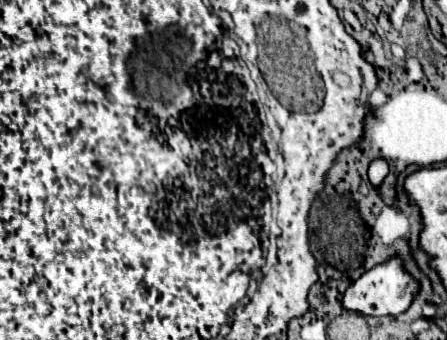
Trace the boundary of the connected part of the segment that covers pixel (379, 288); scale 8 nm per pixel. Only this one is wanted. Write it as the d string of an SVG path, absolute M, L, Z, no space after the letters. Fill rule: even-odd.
M390 259L382 265L376 265L374 269L366 271L360 279L356 279L346 289L344 299L342 299L342 307L346 311L358 311L360 315L368 315L368 317L400 315L410 307L416 291L418 291L418 283L404 271L402 261L400 259Z

